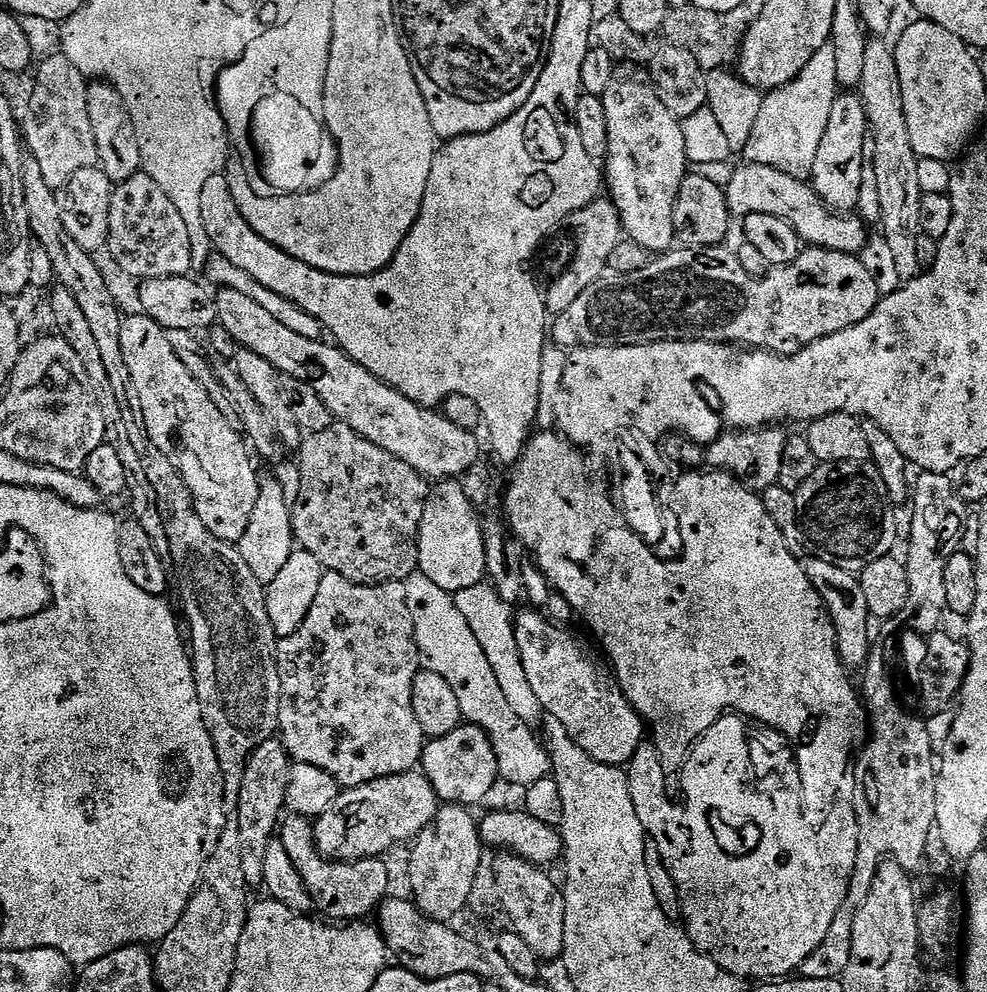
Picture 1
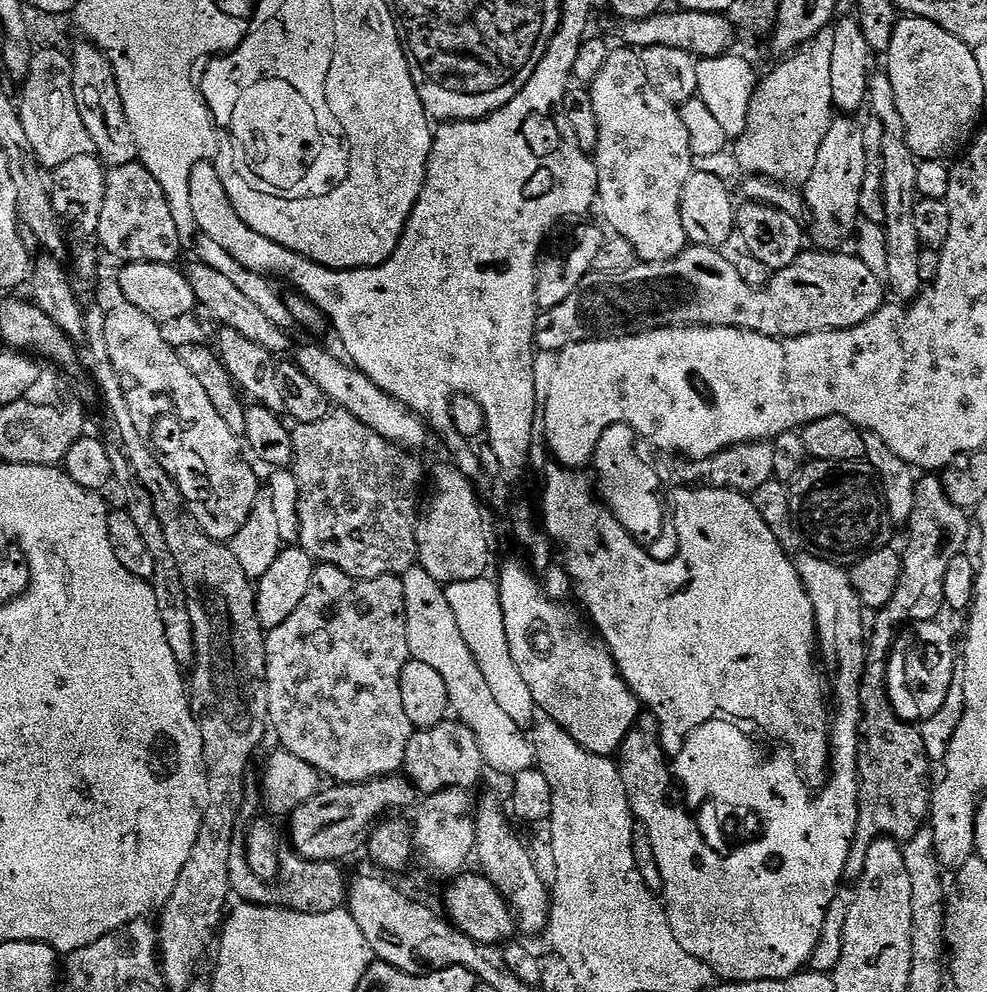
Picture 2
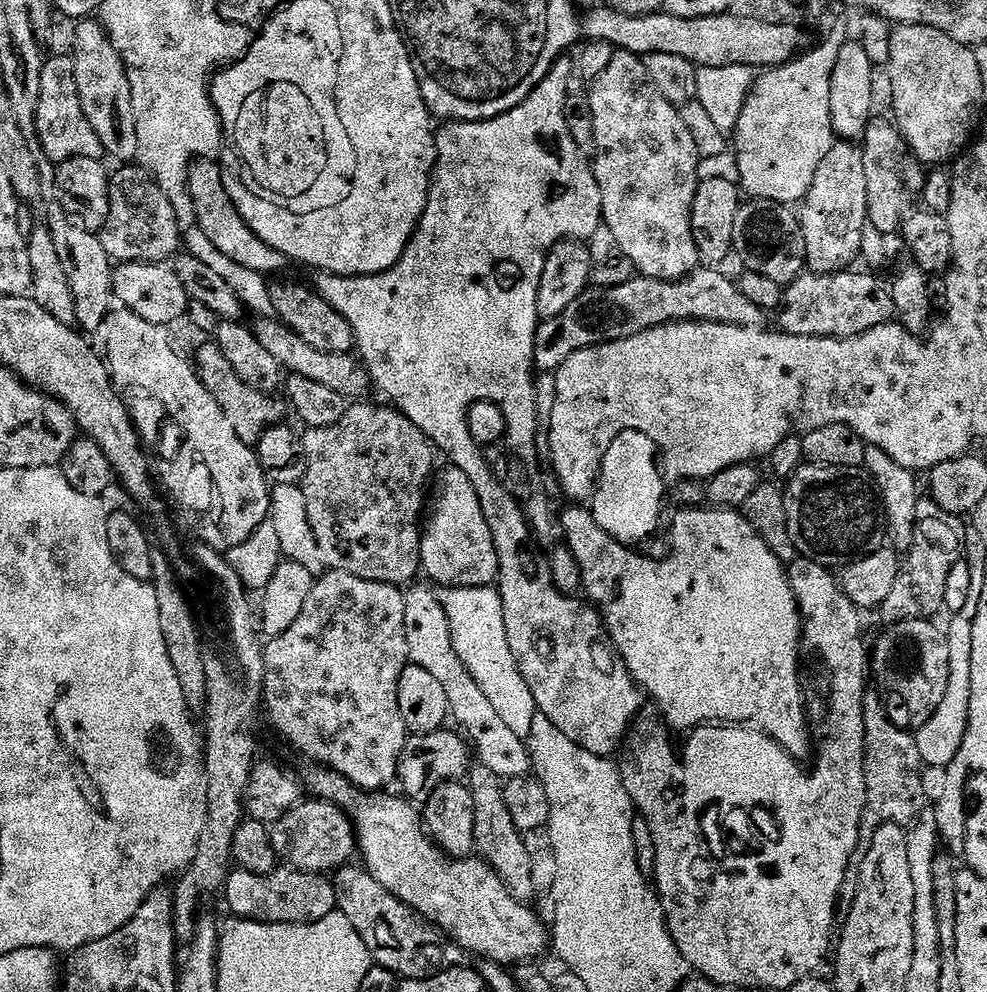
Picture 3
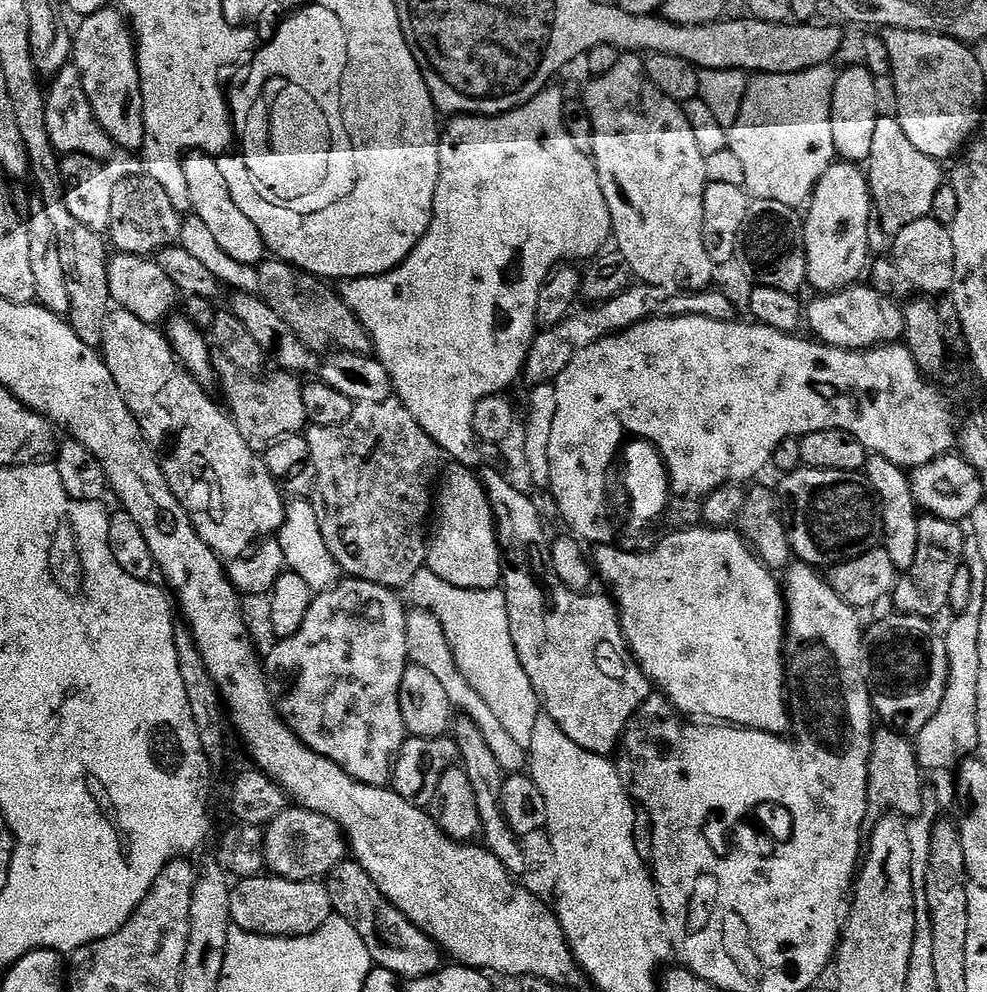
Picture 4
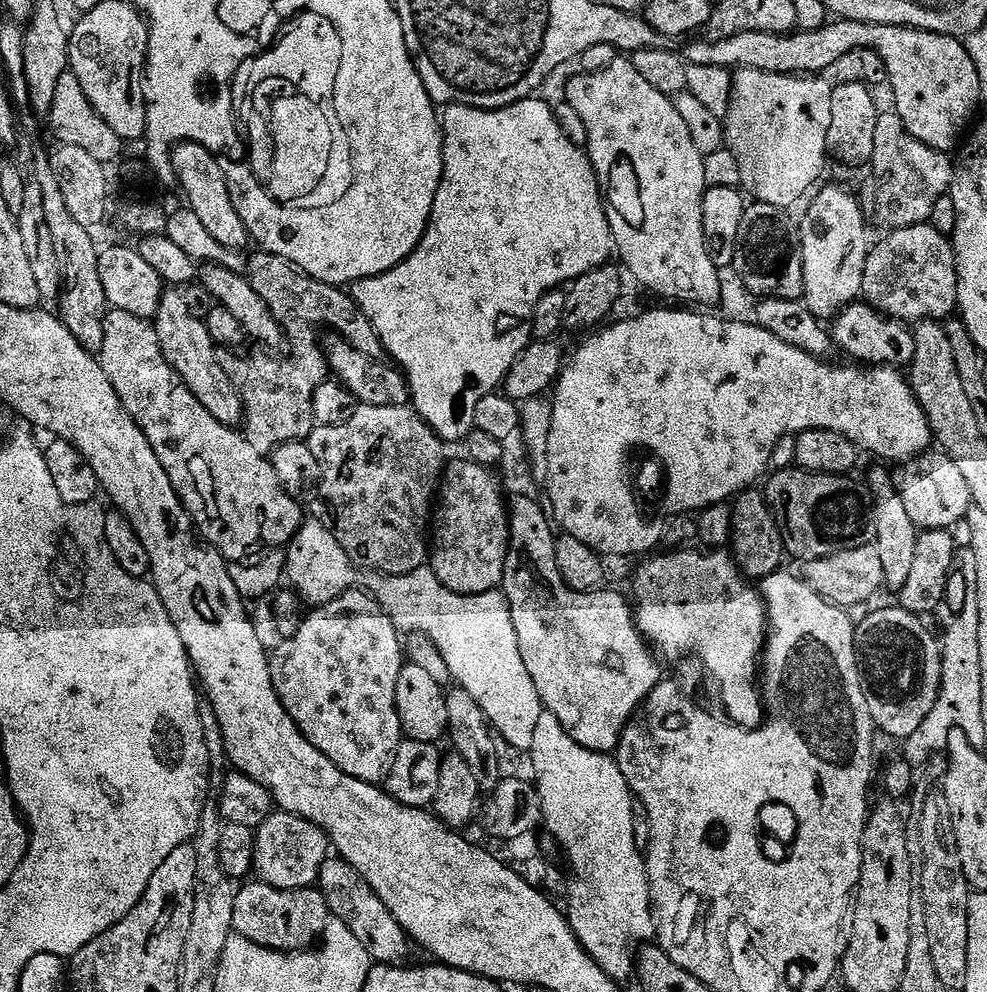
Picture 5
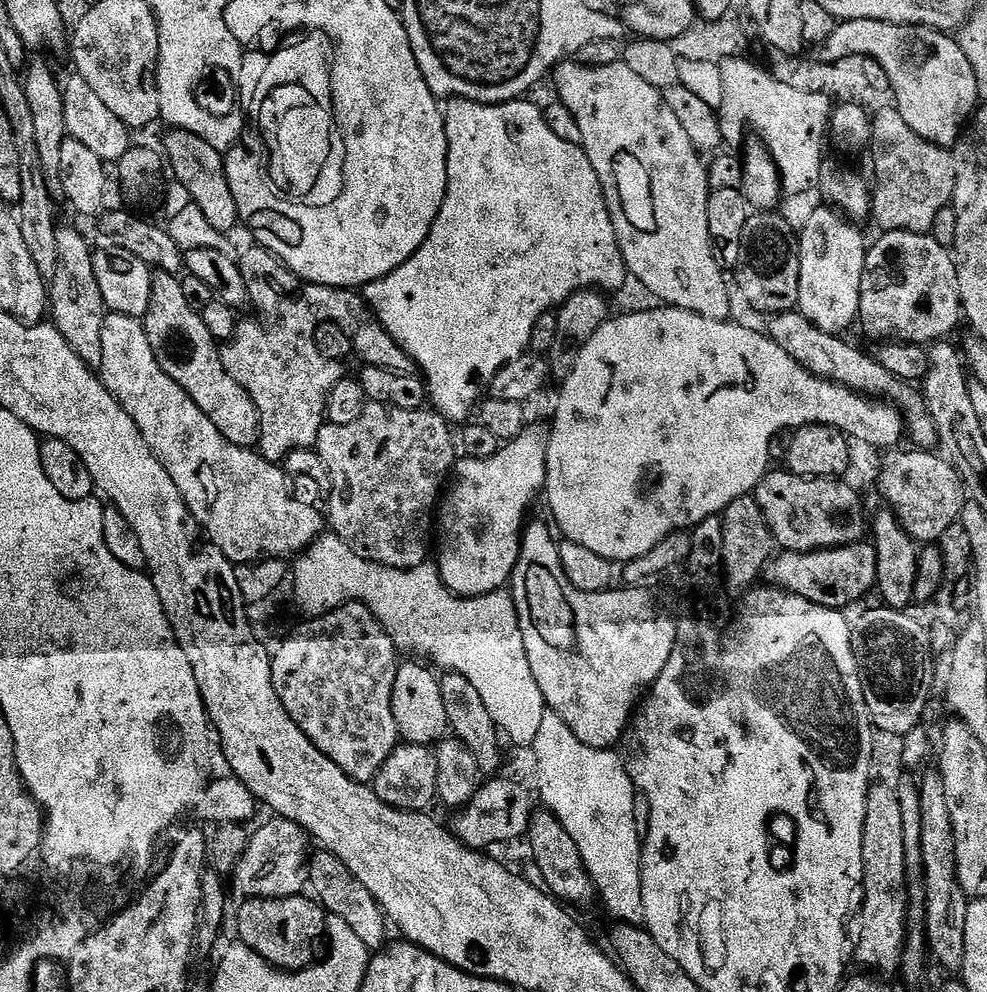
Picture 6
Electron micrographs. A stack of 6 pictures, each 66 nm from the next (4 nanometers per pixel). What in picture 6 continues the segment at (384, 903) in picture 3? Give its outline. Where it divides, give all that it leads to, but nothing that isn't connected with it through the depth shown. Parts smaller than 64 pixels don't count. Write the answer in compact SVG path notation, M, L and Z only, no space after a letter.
M323 850L319 851L318 855L313 855L309 861L308 884L320 906L330 916L342 918L370 952L379 951L385 945L388 922L380 905L366 886L350 873L349 868L336 855Z

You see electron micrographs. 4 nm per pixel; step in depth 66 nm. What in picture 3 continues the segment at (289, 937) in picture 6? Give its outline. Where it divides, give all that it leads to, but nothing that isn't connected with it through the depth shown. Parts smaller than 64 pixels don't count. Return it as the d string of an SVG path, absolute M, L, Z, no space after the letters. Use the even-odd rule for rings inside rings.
M237 867L227 873L226 895L232 907L232 916L245 920L257 920L263 924L310 924L313 920L326 918L330 912L337 911L336 887L327 875L295 870L275 870L270 874L250 873ZM315 896L321 896L324 908L308 908Z

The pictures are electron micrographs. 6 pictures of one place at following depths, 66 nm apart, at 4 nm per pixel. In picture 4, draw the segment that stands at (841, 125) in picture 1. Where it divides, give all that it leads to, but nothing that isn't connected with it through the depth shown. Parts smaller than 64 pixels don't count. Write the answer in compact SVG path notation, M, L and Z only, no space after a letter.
M833 162L828 169L826 174L822 174L822 178L818 183L816 183L816 188L812 192L812 198L810 203L807 205L806 215L803 217L804 221L804 237L806 238L806 258L808 259L808 284L811 287L816 287L815 290L820 294L827 294L829 292L841 292L843 288L850 288L853 284L857 283L861 279L860 276L869 271L870 268L870 249L868 247L868 238L867 238L867 226L870 224L870 220L874 216L874 205L872 202L872 187L868 184L868 178L865 172L865 169L861 167L859 163L845 163L845 162Z

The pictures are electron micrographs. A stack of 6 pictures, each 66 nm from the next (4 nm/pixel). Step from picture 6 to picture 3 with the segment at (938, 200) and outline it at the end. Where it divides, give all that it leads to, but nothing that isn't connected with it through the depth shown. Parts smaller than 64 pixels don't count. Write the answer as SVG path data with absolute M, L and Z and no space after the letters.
M879 118L870 120L862 139L862 147L866 166L870 222L886 232L899 233L913 207L911 204L923 193L925 165L912 155L899 127L895 123L887 124Z

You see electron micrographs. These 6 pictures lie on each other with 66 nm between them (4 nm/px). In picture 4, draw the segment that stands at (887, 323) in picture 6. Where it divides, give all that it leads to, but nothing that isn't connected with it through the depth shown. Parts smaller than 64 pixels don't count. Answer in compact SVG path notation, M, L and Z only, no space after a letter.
M929 218L918 222L910 222L910 226L902 229L891 241L889 251L877 260L880 261L877 264L875 261L871 265L870 277L872 276L871 283L879 292L887 292L896 298L901 298L900 296L912 298L917 294L923 294L929 298L940 298L953 291L956 282L956 251L952 241L952 229L934 219Z

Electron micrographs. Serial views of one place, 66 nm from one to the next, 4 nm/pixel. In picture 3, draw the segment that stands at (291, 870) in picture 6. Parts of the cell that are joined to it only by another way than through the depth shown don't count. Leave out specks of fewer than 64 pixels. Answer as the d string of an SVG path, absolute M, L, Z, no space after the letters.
M305 799L288 812L287 824L288 860L295 871L332 874L347 865L352 855L357 855L358 841L352 820L347 812L326 800Z

